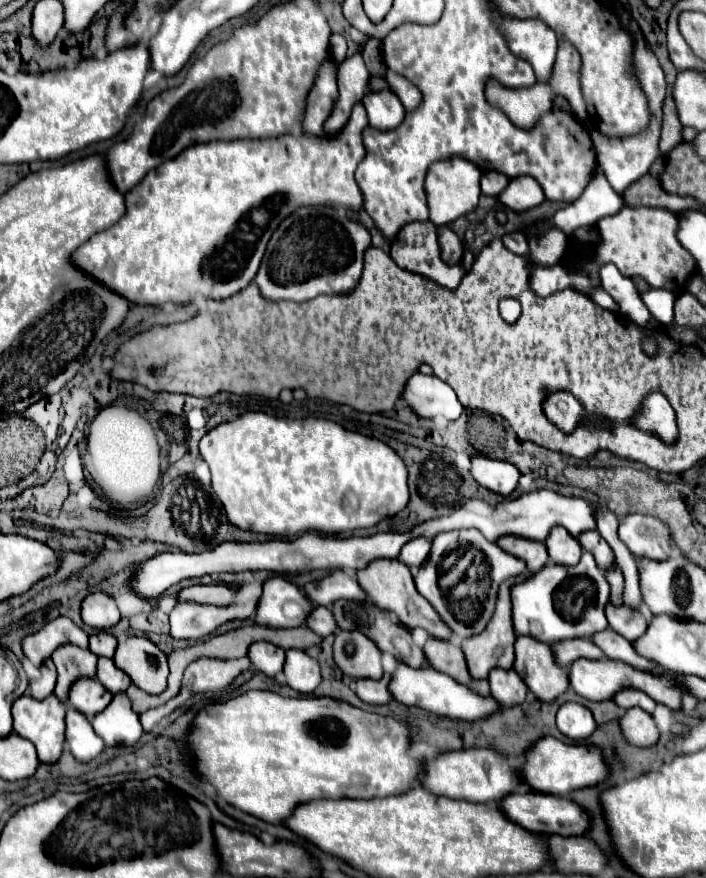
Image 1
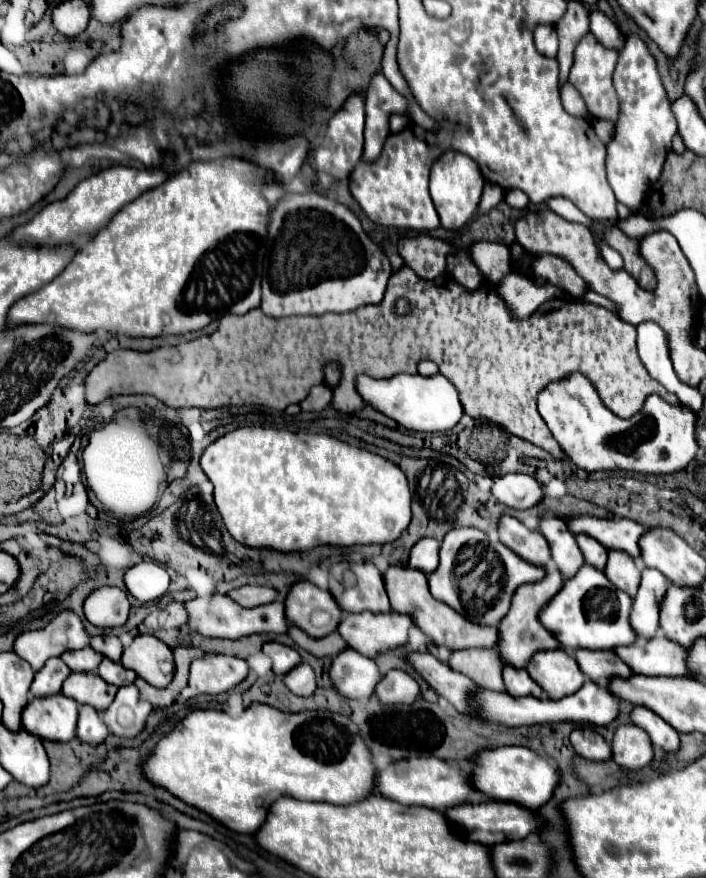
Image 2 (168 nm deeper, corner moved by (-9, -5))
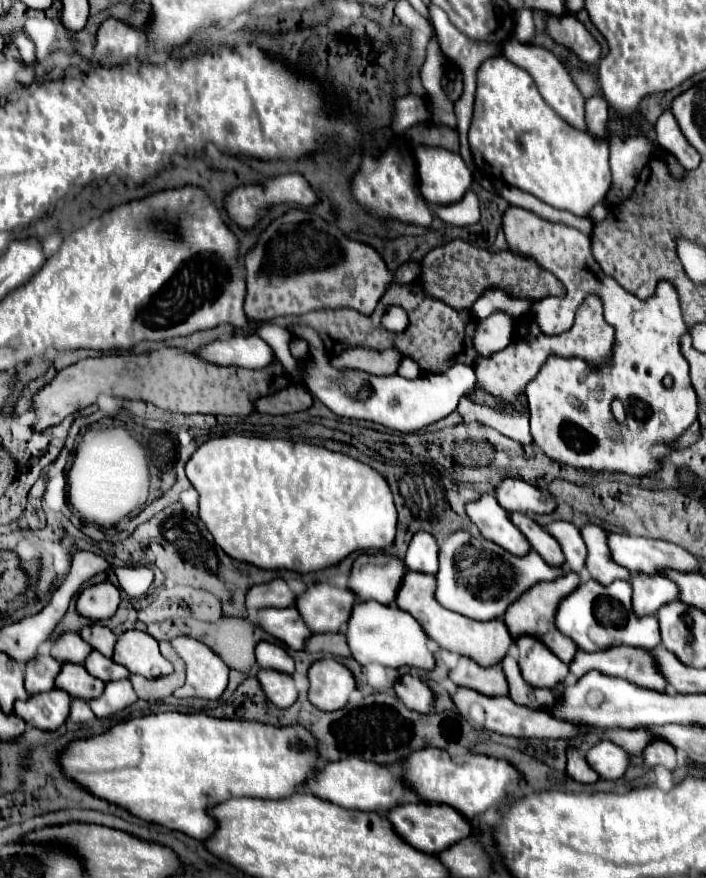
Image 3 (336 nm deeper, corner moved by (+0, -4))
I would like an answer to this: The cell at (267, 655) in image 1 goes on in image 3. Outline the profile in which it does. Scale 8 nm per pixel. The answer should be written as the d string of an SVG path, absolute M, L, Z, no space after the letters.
M260 642L256 646L256 662L260 664L260 668L278 670L278 672L284 672L284 674L290 674L290 676L294 674L294 660L278 644Z

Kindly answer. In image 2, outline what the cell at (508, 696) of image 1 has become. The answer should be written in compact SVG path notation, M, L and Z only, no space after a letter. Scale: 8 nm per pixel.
M505 665L503 667L503 681L505 681L505 689L507 693L511 693L513 697L545 697L543 689L529 677L529 673L525 669L515 669L513 665Z

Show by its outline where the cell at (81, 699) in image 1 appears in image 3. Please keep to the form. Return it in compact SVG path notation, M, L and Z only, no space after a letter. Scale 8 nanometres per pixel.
M64 662L60 674L56 676L56 688L66 690L72 698L92 700L102 694L104 682L94 678L82 664Z

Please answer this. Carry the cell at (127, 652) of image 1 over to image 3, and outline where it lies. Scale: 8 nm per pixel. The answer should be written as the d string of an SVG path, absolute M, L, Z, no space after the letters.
M126 630L116 642L112 660L132 674L142 674L146 678L158 678L172 672L172 664L160 654L158 642L142 630Z

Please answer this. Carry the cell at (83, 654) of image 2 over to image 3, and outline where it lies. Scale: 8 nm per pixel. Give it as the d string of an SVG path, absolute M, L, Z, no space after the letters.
M64 632L62 636L58 636L52 644L52 656L64 664L64 662L78 662L82 664L86 660L86 656L90 654L90 644L84 642L80 638L80 634L76 632Z

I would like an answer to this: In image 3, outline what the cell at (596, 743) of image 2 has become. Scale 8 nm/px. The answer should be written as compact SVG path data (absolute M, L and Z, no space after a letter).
M570 750L568 752L568 766L566 766L566 774L582 784L594 784L598 782L598 774L586 764L586 758L582 754L578 754L578 750Z

